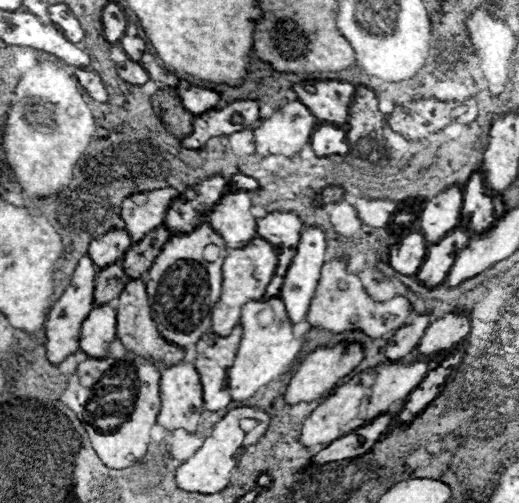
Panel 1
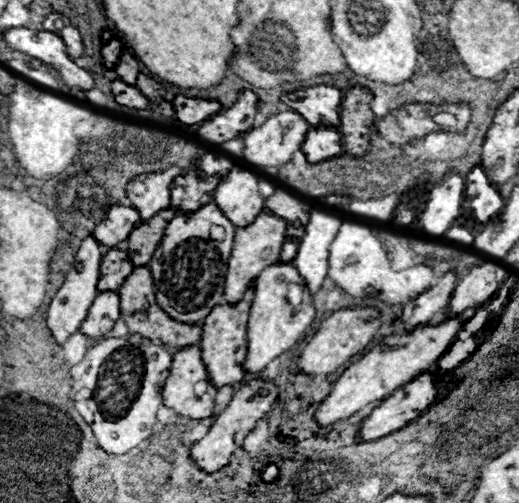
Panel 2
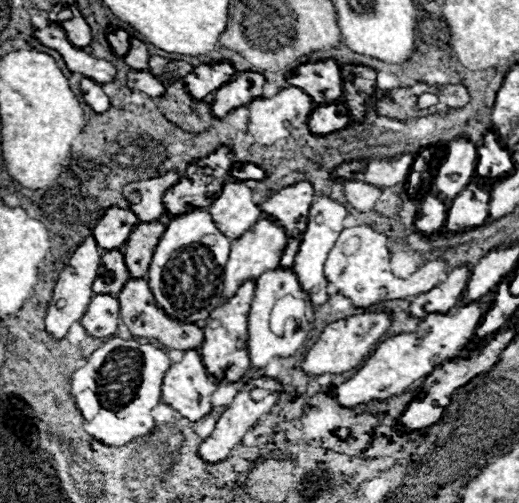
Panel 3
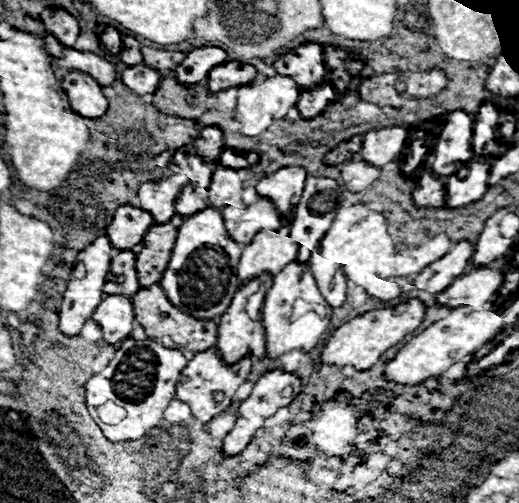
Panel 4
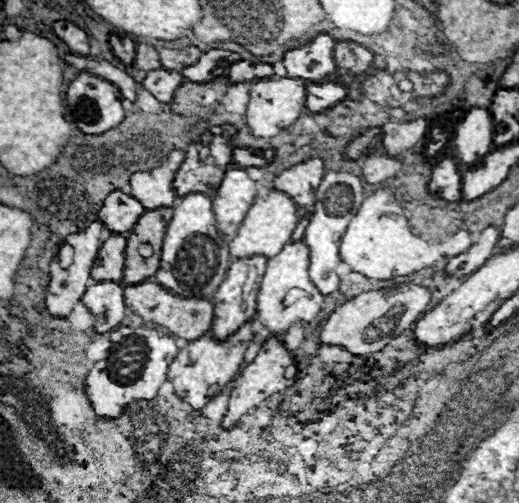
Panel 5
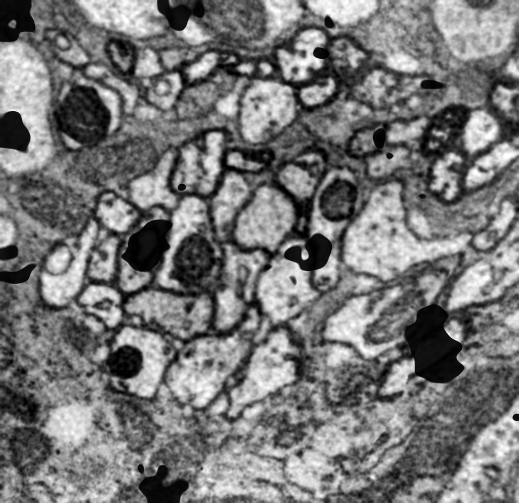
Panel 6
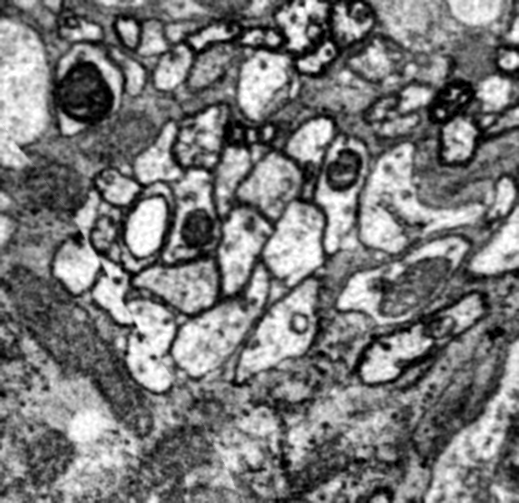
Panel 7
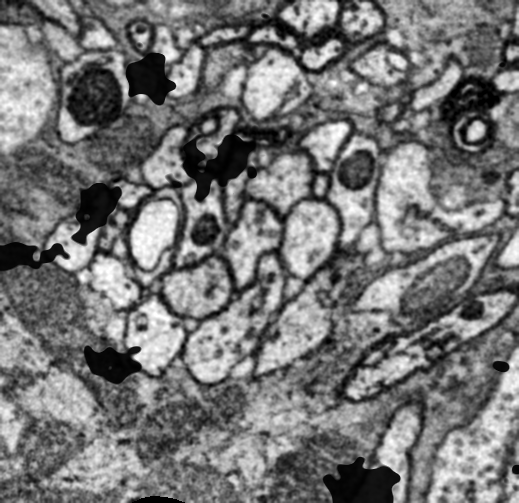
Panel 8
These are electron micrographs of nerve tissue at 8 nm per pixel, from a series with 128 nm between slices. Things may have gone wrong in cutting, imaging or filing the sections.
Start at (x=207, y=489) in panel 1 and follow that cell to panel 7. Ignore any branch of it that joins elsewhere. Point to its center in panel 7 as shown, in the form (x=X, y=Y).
(x=274, y=341)

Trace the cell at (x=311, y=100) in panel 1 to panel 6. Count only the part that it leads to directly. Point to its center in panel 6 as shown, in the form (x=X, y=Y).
(x=303, y=61)

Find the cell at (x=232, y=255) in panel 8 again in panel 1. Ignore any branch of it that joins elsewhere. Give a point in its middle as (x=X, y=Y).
(x=215, y=355)

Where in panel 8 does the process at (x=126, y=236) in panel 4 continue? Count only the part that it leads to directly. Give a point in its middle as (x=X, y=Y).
(x=128, y=196)

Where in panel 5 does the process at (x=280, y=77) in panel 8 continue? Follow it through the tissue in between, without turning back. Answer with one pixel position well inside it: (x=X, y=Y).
(x=275, y=103)

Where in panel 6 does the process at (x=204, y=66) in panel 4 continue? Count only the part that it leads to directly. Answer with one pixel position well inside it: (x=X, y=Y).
(x=210, y=62)

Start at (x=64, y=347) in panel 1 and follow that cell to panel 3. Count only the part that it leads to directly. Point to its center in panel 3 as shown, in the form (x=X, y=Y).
(x=73, y=295)

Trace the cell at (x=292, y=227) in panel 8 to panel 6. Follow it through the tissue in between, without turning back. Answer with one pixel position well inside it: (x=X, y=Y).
(x=285, y=288)

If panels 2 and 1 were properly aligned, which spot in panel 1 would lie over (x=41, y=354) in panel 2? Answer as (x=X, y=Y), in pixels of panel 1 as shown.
(x=40, y=358)

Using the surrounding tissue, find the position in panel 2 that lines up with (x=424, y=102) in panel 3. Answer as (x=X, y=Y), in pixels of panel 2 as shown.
(x=419, y=115)

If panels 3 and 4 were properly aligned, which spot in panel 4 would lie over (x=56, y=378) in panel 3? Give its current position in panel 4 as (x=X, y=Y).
(x=68, y=384)

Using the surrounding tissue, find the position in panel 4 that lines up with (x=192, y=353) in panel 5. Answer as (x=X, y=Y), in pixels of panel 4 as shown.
(x=204, y=359)

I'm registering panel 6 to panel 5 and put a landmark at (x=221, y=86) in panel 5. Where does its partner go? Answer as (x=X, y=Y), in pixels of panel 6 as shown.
(x=215, y=95)

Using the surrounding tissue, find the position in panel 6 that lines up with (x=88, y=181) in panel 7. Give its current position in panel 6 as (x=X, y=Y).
(x=88, y=201)

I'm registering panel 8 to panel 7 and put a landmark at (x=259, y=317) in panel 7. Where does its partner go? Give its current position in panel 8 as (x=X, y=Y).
(x=265, y=328)

